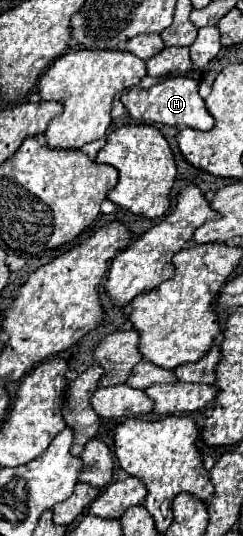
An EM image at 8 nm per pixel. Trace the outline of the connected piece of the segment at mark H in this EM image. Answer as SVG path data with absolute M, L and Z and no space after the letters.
M168 77L150 89L128 89L122 93L120 101L124 103L128 115L140 123L162 123L178 129L192 127L198 131L210 131L214 127L214 119L206 111L204 99L198 95L198 81L190 77Z

